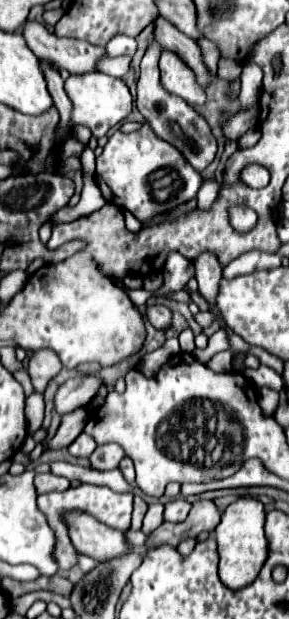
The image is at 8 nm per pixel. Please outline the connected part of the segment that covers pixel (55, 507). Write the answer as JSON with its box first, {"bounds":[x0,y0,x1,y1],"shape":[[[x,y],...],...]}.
{"bounds":[37,484,133,570],"shape":[[[81,484],[79,488],[69,488],[65,492],[41,494],[37,498],[37,502],[39,502],[41,512],[47,516],[47,520],[51,520],[51,526],[55,528],[55,534],[59,536],[59,548],[55,548],[55,558],[59,560],[61,570],[71,570],[79,560],[79,552],[75,550],[75,546],[73,546],[69,538],[63,511],[75,512],[75,510],[79,510],[79,512],[85,512],[85,514],[101,520],[103,524],[109,524],[115,530],[127,532],[129,522],[131,522],[131,508],[133,508],[133,496],[131,494],[117,494],[107,486],[93,486],[93,484]]]}

